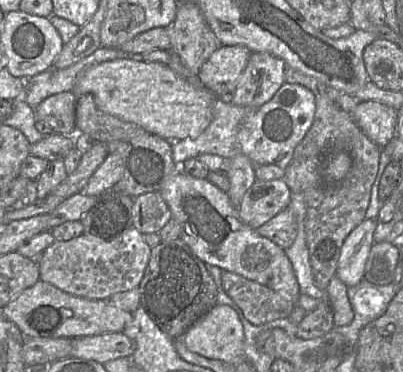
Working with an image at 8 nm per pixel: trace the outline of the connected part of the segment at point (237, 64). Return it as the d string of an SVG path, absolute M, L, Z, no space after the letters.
M243 45L221 46L202 65L198 77L216 97L229 99L251 55Z

